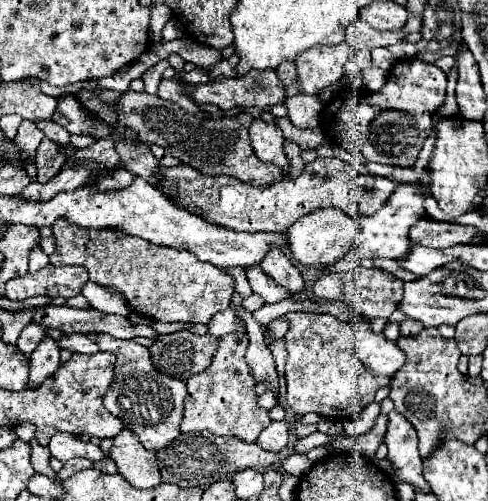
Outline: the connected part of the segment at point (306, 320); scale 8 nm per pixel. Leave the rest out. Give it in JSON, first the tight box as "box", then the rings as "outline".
{"box":[285,313,389,421],"outline":[[[289,313],[291,323],[285,335],[287,347],[287,405],[299,413],[319,413],[321,417],[347,421],[359,415],[373,399],[379,387],[389,385],[389,377],[371,373],[353,353],[355,335],[347,321],[317,313]]]}

